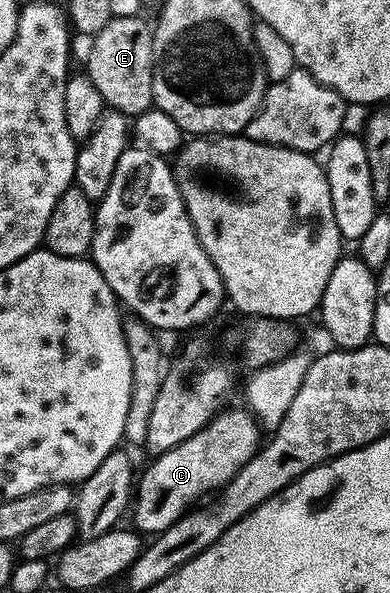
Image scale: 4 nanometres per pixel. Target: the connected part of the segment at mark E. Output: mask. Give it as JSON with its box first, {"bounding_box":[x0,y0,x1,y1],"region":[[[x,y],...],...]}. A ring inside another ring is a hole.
{"bounding_box":[86,17,153,119],"region":[[[113,17],[101,33],[91,38],[86,76],[98,87],[105,106],[134,119],[153,108],[152,100],[152,30],[153,26],[139,17]]]}

